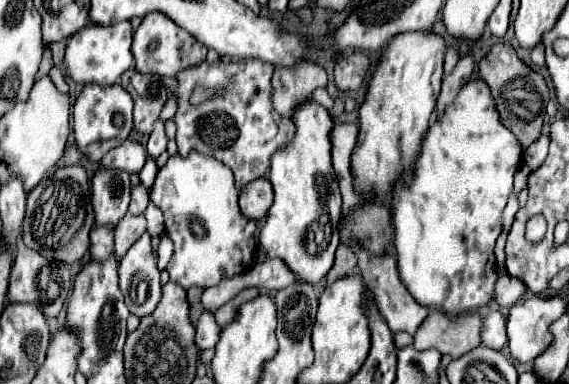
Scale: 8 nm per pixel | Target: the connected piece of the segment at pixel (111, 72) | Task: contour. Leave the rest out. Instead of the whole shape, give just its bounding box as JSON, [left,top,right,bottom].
[64,21,134,85]

